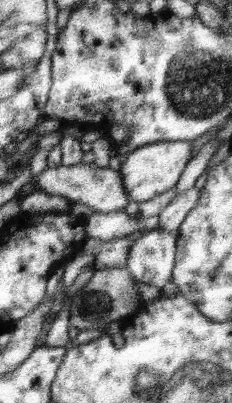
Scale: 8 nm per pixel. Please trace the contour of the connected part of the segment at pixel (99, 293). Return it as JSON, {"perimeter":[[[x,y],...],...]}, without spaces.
{"perimeter":[[[126,267],[95,269],[89,283],[77,291],[66,304],[69,310],[69,323],[79,331],[105,329],[113,322],[135,315],[142,307],[141,299],[134,287],[135,279]]]}

